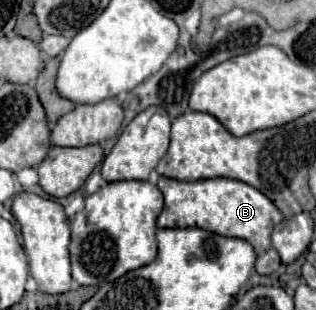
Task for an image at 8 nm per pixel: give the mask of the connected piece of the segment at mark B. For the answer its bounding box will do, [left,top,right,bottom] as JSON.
[157,178,283,254]

